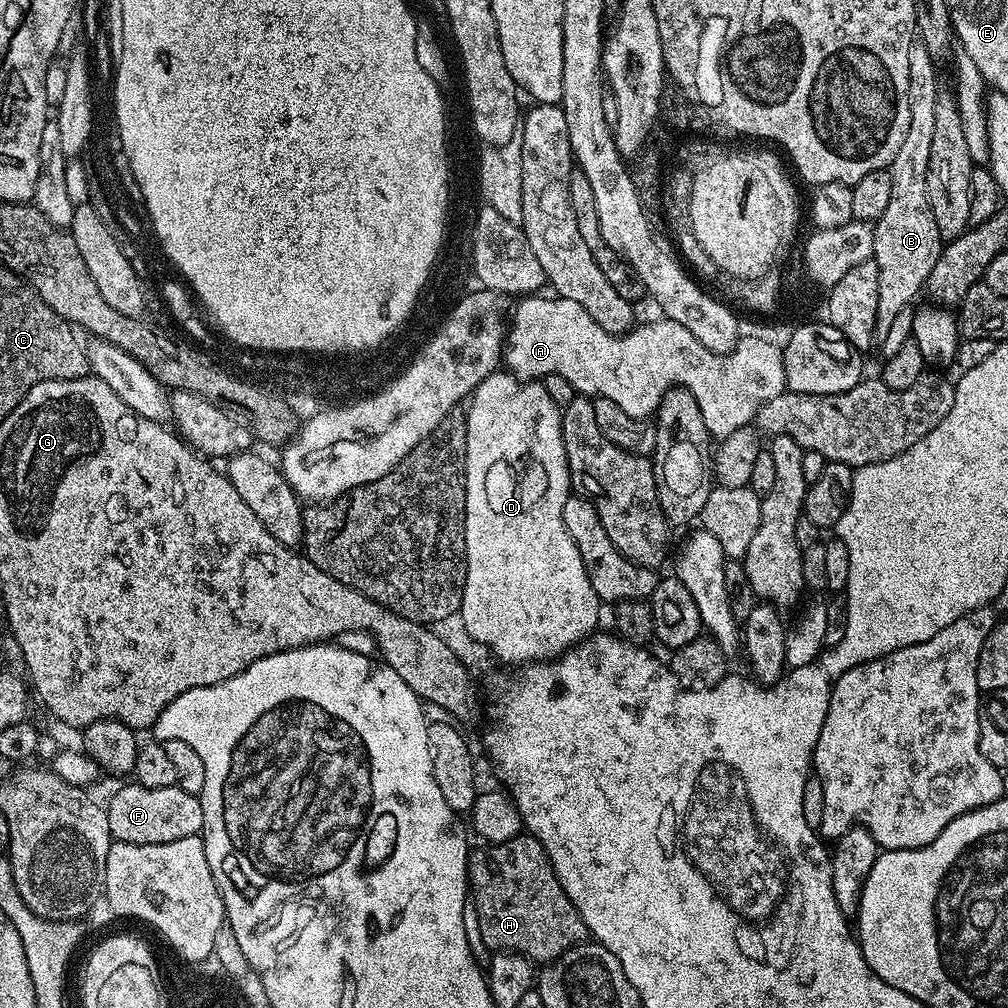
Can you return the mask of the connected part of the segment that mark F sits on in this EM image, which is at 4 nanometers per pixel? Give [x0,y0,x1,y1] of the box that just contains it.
[106,782,204,844]

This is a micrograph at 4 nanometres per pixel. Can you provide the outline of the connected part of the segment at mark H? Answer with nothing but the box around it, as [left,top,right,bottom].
[468,834,589,966]

